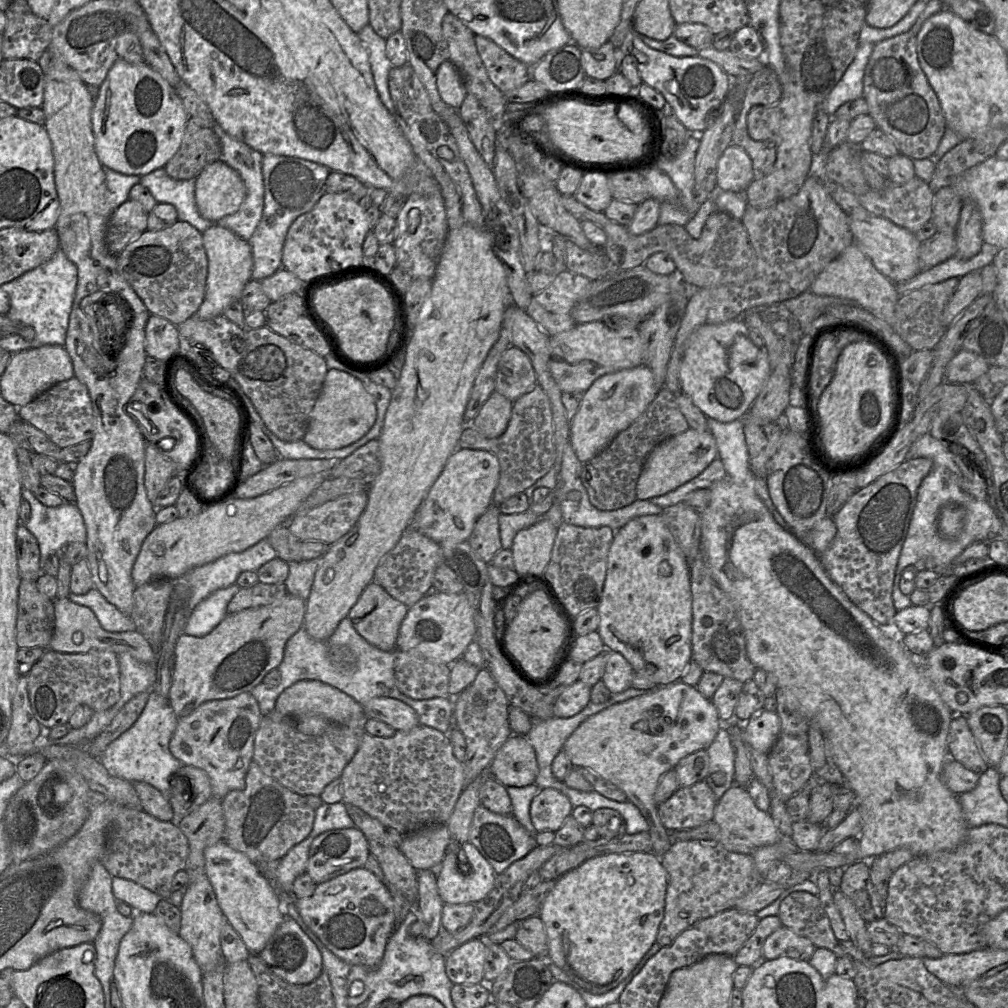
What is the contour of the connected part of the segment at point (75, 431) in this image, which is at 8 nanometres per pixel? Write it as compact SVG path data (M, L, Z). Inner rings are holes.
M76 377L55 384L27 405L18 408L18 417L42 431L59 448L92 440L95 416L87 386Z

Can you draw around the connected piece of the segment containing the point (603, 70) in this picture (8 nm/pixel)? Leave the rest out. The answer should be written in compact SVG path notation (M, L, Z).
M609 41L596 49L582 49L581 60L585 75L607 80L616 72L615 47Z

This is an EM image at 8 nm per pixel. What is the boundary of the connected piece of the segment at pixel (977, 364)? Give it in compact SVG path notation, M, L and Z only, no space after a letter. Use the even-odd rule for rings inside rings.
M960 349L947 365L945 381L973 384L988 368L988 363L981 356L974 352Z

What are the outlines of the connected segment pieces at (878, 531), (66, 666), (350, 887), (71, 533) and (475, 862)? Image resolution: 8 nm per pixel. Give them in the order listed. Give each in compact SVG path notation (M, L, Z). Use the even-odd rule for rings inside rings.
M929 458L906 459L866 487L858 489L832 516L837 533L827 550L819 554L821 563L848 598L878 625L892 622L897 612L892 598L895 571L916 504L918 488L932 468L933 462Z
M46 649L42 657L32 666L26 676L32 712L38 723L49 729L67 724L79 705L87 705L94 712L99 712L114 706L120 698L118 655L111 651L91 649L86 653L60 653Z
M364 867L353 869L345 874L339 875L326 882L316 885L314 893L307 898L292 898L292 901L301 916L305 925L315 934L322 944L337 957L346 963L353 965L363 965L370 968L376 968L382 961L387 942L396 929L395 903L387 886L382 883L373 873Z
M25 488L21 496L30 505L30 517L24 526L38 542L41 568L50 555L61 554L67 544L85 543L86 527L75 503L63 502L60 506L48 507Z
M450 838L447 851L436 870L438 892L444 904L475 904L491 891L496 875L489 862L471 842L467 841L460 846L452 843Z

